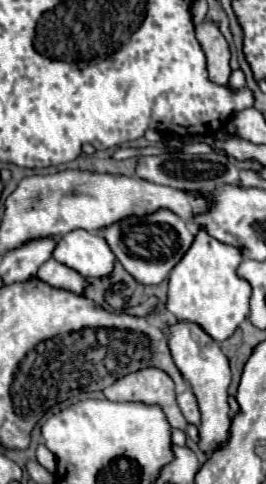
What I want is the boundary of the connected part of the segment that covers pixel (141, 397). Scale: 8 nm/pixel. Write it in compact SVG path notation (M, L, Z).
M145 368L141 372L123 376L115 384L105 388L103 394L111 402L157 404L169 416L169 424L173 428L179 428L179 430L187 428L187 422L181 416L181 410L175 400L175 384L159 368Z

